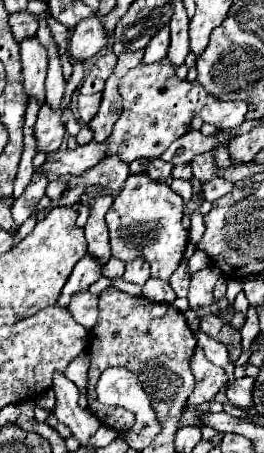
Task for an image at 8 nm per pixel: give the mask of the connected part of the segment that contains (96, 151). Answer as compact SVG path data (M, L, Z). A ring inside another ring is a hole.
M168 59L130 69L122 77L118 89L124 105L122 105L122 115L116 121L108 141L104 143L90 141L88 145L80 145L74 151L70 149L54 151L52 155L48 155L48 159L40 167L36 167L36 171L40 171L42 175L54 173L56 177L82 175L84 171L94 167L102 157L114 155L114 153L118 153L120 159L126 163L138 157L156 159L170 147L170 143L174 143L178 137L182 137L190 129L190 119L194 115L200 115L204 123L212 123L218 129L230 129L230 127L238 127L244 121L244 115L248 109L244 101L218 101L216 97L208 95L198 81L194 83L180 81Z

